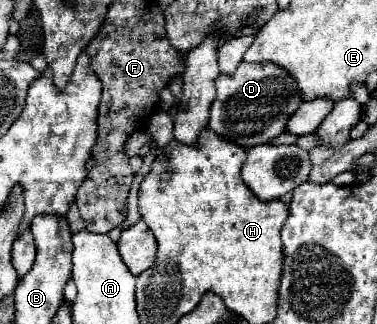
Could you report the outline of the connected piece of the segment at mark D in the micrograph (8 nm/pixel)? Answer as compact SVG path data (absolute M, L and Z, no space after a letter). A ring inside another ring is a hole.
M241 62L233 74L219 74L215 86L217 96L211 106L209 128L243 148L267 144L285 134L285 122L303 104L293 76L273 62Z

